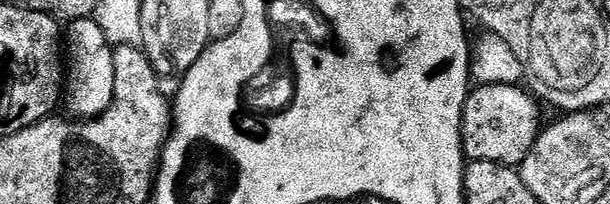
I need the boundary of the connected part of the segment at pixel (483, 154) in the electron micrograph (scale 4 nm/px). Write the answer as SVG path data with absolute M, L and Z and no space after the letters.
M477 85L469 93L462 112L462 144L465 159L473 162L497 162L503 166L519 167L534 148L540 135L540 106L523 90L523 85Z

